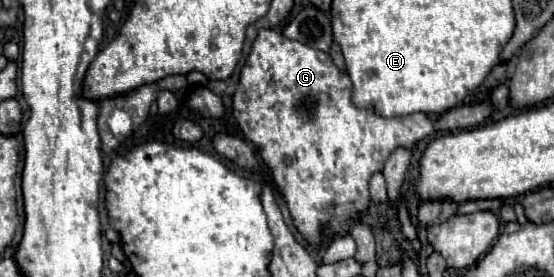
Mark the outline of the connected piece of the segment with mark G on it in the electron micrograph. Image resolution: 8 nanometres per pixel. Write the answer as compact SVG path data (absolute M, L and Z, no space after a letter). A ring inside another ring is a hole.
M260 30L246 66L240 72L240 84L234 94L234 116L244 136L260 148L260 156L270 168L272 178L288 204L294 226L316 248L328 246L332 238L346 236L354 220L370 208L368 180L374 172L382 172L394 148L410 148L416 140L432 136L440 130L452 132L474 128L488 122L492 116L492 106L488 102L480 102L448 110L434 122L424 112L416 112L406 118L378 118L370 110L356 108L350 102L350 92L352 82L348 74L334 66L328 52L310 48L298 40L290 40L278 30ZM284 158L290 158L288 166L284 164Z

